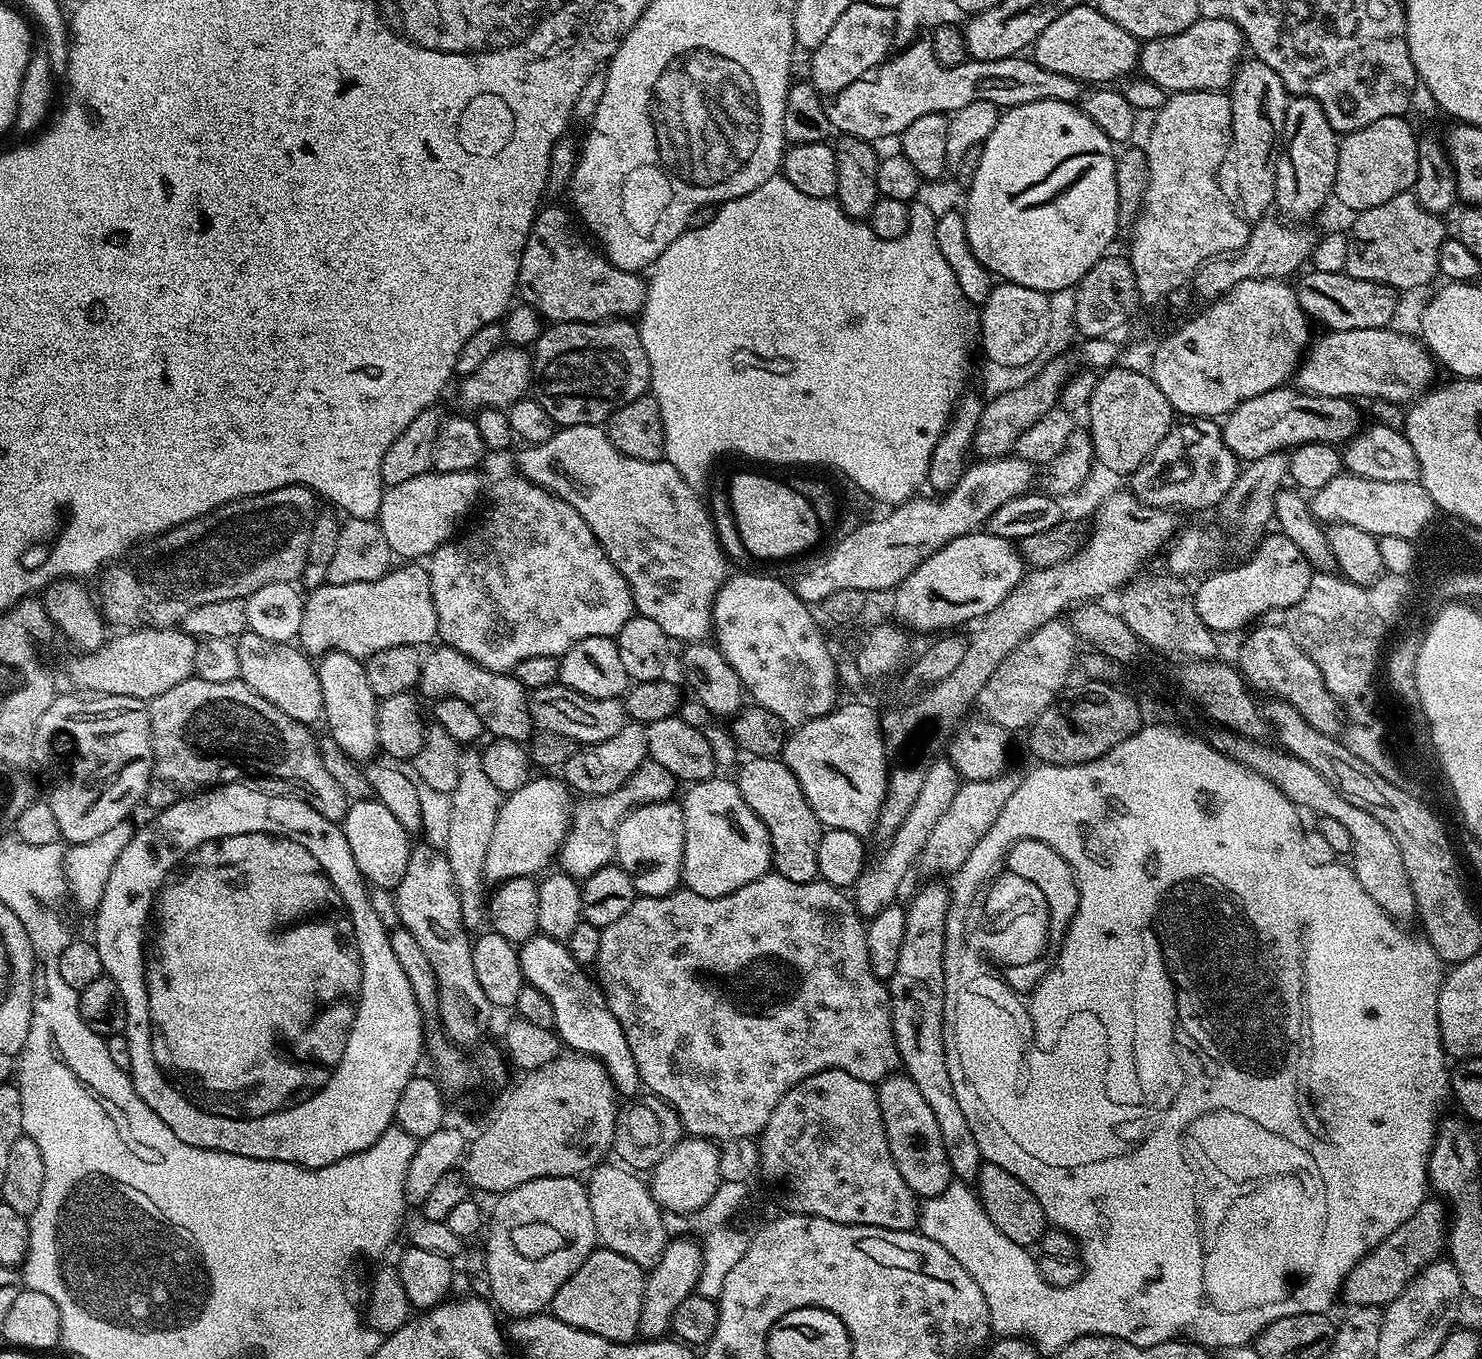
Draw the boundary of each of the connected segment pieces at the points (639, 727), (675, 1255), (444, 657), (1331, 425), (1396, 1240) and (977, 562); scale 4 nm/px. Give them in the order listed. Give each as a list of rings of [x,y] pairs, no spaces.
[[[629,722],[625,724],[614,738],[606,738],[606,742],[585,744],[577,747],[576,753],[564,763],[562,779],[573,793],[584,798],[608,796],[614,790],[622,787],[625,782],[649,759],[648,730],[643,723]]]
[[[672,1238],[667,1241],[655,1264],[647,1269],[642,1290],[642,1310],[638,1314],[638,1333],[646,1340],[659,1340],[672,1332],[672,1319],[679,1303],[696,1292],[700,1277],[701,1245],[692,1238]]]
[[[433,647],[433,652],[423,657],[420,665],[419,691],[424,691],[432,702],[446,698],[462,698],[462,702],[470,702],[470,706],[478,710],[485,733],[489,737],[527,741],[534,732],[532,711],[528,705],[530,692],[522,686],[522,682],[518,682],[515,674],[492,672],[456,648],[439,647]]]
[[[1281,386],[1242,402],[1223,417],[1224,441],[1240,462],[1266,458],[1266,454],[1291,450],[1297,444],[1340,446],[1362,427],[1360,412],[1352,404],[1355,403],[1351,399],[1342,396],[1319,396],[1292,386]]]
[[[1428,1198],[1423,1204],[1418,1206],[1378,1246],[1373,1252],[1365,1254],[1361,1260],[1356,1263],[1354,1270],[1344,1280],[1342,1289],[1342,1300],[1348,1308],[1357,1308],[1358,1306],[1374,1306],[1383,1309],[1402,1290],[1414,1277],[1423,1270],[1428,1264],[1441,1259],[1442,1253],[1446,1248],[1446,1208],[1439,1199]]]
[[[977,530],[946,542],[930,558],[926,558],[912,573],[906,577],[894,590],[896,596],[892,600],[892,608],[896,611],[895,619],[905,629],[916,632],[936,632],[939,628],[956,628],[967,620],[979,621],[1006,594],[1010,594],[1020,580],[1026,575],[1026,561],[1020,555],[1019,547],[1006,538],[998,538],[998,534],[990,534],[986,530]]]

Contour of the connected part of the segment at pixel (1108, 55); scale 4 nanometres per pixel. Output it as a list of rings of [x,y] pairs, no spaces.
[[[1085,2],[1082,6],[1074,6],[1062,14],[1062,18],[1054,18],[1046,30],[1037,38],[1036,43],[1030,49],[1031,59],[1035,60],[1038,66],[1050,70],[1054,74],[1066,74],[1070,78],[1079,80],[1084,86],[1108,86],[1113,82],[1123,81],[1129,75],[1128,71],[1137,67],[1142,44],[1135,36],[1132,36],[1122,26],[1115,22],[1110,22],[1106,14],[1102,14],[1100,9],[1091,3]]]

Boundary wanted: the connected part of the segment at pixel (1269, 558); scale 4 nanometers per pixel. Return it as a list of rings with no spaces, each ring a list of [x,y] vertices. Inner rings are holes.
[[[1272,531],[1253,550],[1252,557],[1248,560],[1248,576],[1220,576],[1216,580],[1216,596],[1195,597],[1198,618],[1202,618],[1202,622],[1212,633],[1236,632],[1244,627],[1247,629],[1253,622],[1264,618],[1259,616],[1264,616],[1267,612],[1279,613],[1292,607],[1306,594],[1314,573],[1312,565],[1308,563],[1302,550],[1298,550],[1298,546],[1294,546],[1294,542],[1290,542],[1290,538],[1286,538],[1283,532]]]

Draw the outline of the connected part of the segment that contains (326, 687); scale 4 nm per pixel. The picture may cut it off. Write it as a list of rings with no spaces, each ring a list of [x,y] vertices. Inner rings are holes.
[[[326,652],[319,657],[316,664],[318,682],[322,682],[322,702],[324,703],[324,720],[328,724],[327,735],[352,760],[368,762],[377,755],[378,742],[378,698],[370,690],[363,663],[355,660],[350,654]],[[372,756],[372,757],[371,757]]]

